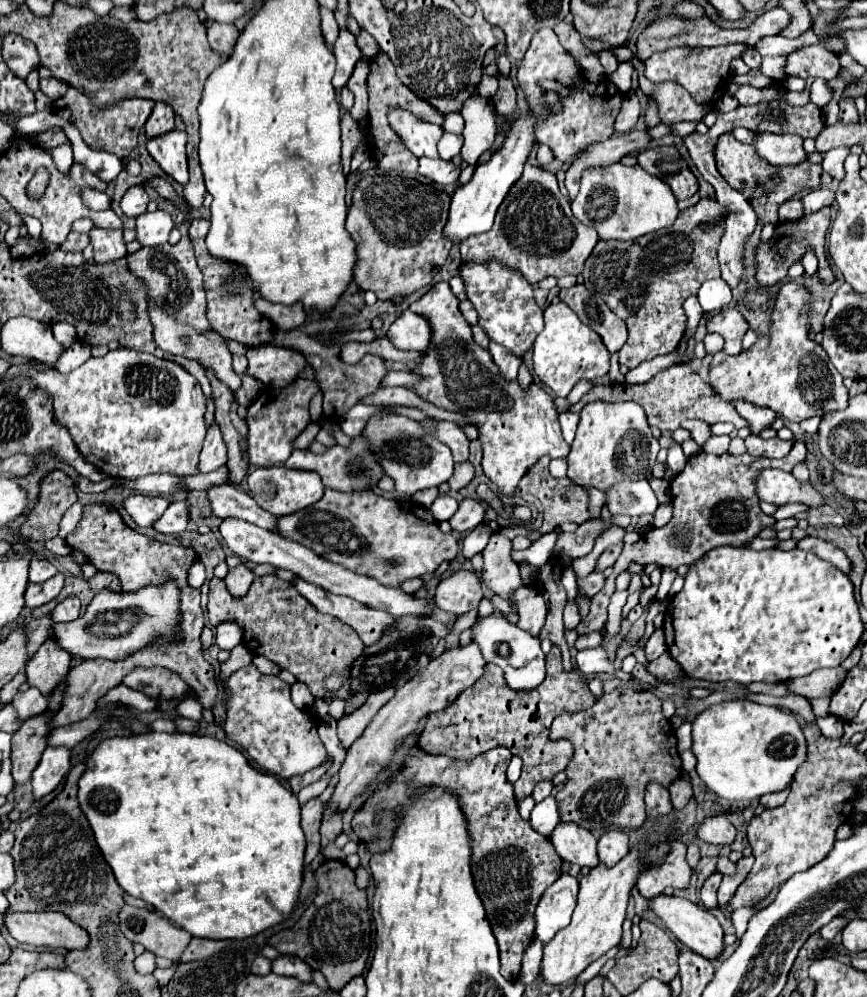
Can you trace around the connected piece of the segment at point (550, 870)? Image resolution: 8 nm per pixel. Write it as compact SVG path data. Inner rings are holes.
M412 747L404 757L404 769L390 773L386 783L380 783L368 795L362 809L356 811L352 829L366 845L366 851L376 855L390 849L400 817L406 813L406 807L412 805L424 791L430 787L444 787L458 795L460 809L468 823L468 835L472 839L470 867L474 887L482 899L486 917L500 947L502 975L508 981L516 981L522 969L522 955L534 941L534 909L540 901L540 895L544 895L544 891L560 877L562 857L552 847L550 839L540 837L536 831L532 831L530 823L520 817L514 787L506 779L510 759L512 753L506 747L496 747L468 761L432 755L420 747Z

